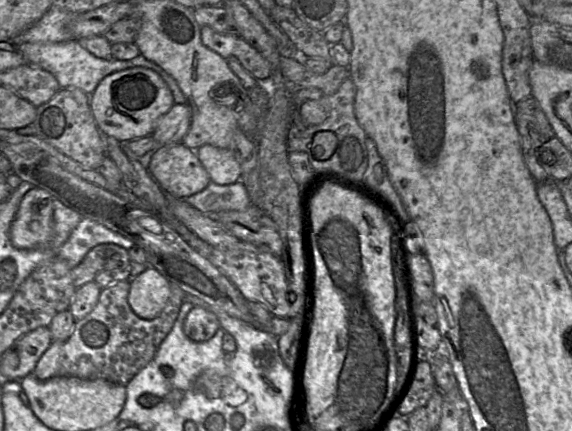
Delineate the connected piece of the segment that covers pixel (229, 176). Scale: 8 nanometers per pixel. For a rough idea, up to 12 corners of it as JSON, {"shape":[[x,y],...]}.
{"shape":[[205,144],[195,152],[211,182],[240,180],[233,149]]}

